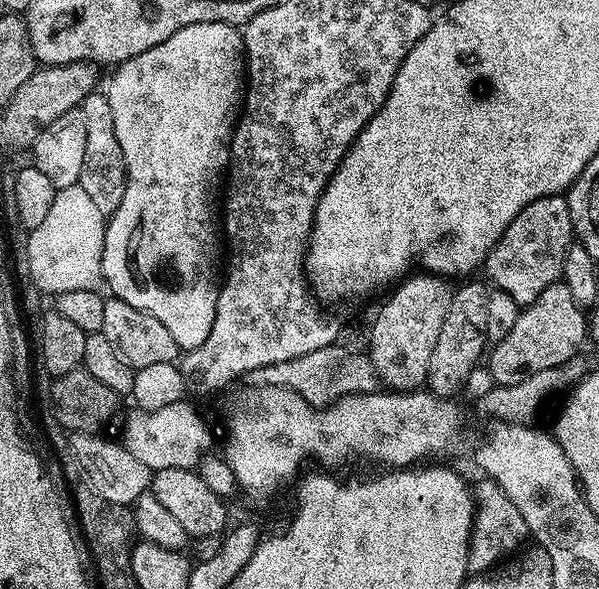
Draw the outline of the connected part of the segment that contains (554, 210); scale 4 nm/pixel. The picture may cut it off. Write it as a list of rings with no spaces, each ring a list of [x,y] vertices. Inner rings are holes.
[[[549,195],[530,203],[509,224],[487,255],[485,272],[521,308],[536,301],[542,290],[562,279],[564,258],[573,242],[572,218],[564,195]]]

